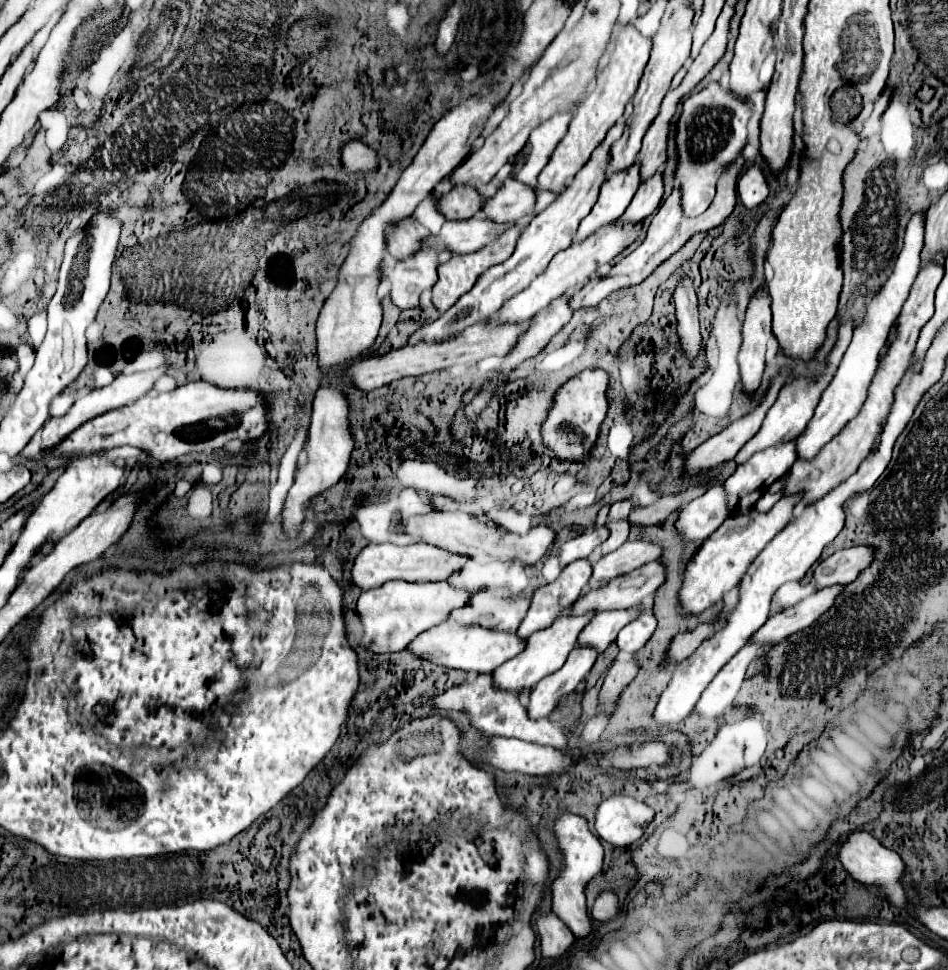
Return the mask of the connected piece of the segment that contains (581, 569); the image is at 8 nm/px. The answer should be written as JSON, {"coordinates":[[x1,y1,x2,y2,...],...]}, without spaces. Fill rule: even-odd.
{"coordinates":[[579,559,569,563,553,583,537,589,531,599,531,607,517,629,517,637,527,643,527,637,531,637,535,631,553,625,553,621,561,617,581,595,589,575,591,563,587,559]]}

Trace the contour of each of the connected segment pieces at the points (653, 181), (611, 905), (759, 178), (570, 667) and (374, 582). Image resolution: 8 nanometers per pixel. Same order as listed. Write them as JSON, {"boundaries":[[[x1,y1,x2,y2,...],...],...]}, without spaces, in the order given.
{"boundaries":[[[661,169,647,179,635,193,631,205,627,207,627,211,621,215,621,219,617,223,621,225,637,225,641,221,645,221,647,215,653,215,655,209,659,207,663,195,663,181,661,181]],[[611,891,601,893,597,897,593,909,591,909,591,917,595,921,609,921,611,917,615,917,615,913,617,913,617,897,615,897,615,893,611,893]],[[753,163,737,179,737,195,745,209,759,207,769,197,769,183,763,169]],[[575,647,569,653,565,665,557,673,539,681,537,687,531,691,529,703,527,703,529,717,531,719,549,717,559,707,563,697,575,691,577,685,581,685,581,681,589,675,595,659,597,659,597,653,593,649]],[[379,543,379,545,367,545,359,551,359,555,353,561,351,567,351,583,359,587,361,591,381,587,389,579,403,579,403,581,441,581,449,573,459,571,465,565,467,557,449,555,447,551,441,551,437,547,431,547,427,543,413,543,413,545,393,545,393,543]]]}

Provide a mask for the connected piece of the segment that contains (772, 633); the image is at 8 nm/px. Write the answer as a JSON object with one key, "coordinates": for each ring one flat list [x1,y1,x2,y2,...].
{"coordinates":[[841,585,825,587,821,591,811,593,801,603,797,603,777,615,771,615,765,621,765,625,757,633,753,633,749,643,759,645,759,647,773,647,779,641,783,641,785,637,809,627,821,613,825,613,833,605,833,601,841,593,841,589,843,589]]}

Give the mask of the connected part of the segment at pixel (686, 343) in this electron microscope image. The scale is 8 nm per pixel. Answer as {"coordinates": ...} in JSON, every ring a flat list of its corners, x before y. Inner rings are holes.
{"coordinates":[[681,275,673,299,681,353,691,363,703,351,703,339,699,333,699,301,693,287,693,279,689,275]]}

